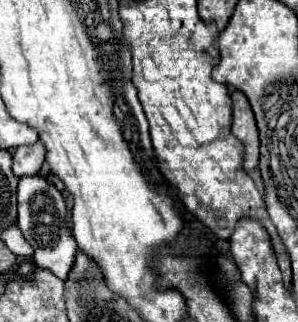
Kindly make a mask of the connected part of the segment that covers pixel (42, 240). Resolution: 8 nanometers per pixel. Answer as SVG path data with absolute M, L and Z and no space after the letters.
M39 174L33 178L21 178L19 180L19 188L17 188L17 200L19 200L19 216L17 216L17 224L25 236L25 240L29 240L29 244L33 246L35 254L35 262L39 268L47 268L53 270L53 274L57 274L59 278L67 278L67 274L73 268L75 262L75 254L77 254L77 246L73 242L73 236L69 234L63 216L65 216L65 200L61 196L61 192L47 184L45 178L41 178Z

